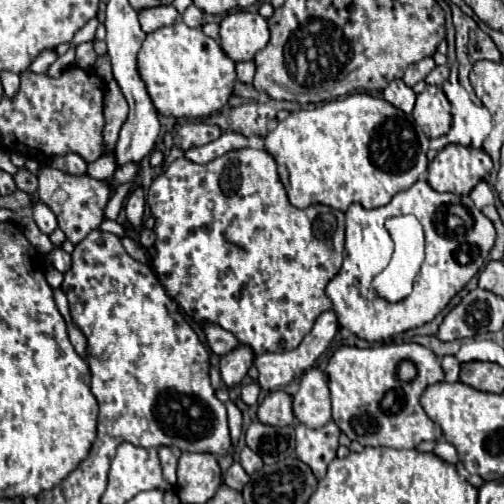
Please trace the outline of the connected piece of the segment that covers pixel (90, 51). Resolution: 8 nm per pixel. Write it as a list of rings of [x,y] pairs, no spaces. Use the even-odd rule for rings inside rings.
[[[81,43],[81,45],[77,45],[75,53],[77,53],[77,65],[79,65],[81,69],[91,69],[91,67],[95,65],[97,53],[95,53],[95,49],[93,49],[91,43]]]

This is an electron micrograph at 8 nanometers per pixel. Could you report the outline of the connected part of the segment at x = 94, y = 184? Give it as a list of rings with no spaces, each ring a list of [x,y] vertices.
[[[45,167],[39,173],[39,199],[51,207],[51,211],[57,215],[59,229],[65,233],[65,237],[77,245],[87,233],[93,229],[99,229],[99,225],[105,221],[105,207],[111,199],[111,189],[105,181],[93,179],[89,175],[69,175],[53,167]]]

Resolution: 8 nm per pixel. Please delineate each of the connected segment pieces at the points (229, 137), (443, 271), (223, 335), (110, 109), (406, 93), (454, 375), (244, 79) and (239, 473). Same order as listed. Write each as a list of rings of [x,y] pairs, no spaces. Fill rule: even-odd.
[[[225,131],[221,133],[219,139],[203,145],[203,147],[195,147],[195,149],[189,149],[185,153],[187,159],[195,161],[195,163],[209,163],[233,149],[241,149],[241,147],[247,147],[247,139],[241,135],[241,133],[235,133],[235,131]]]
[[[417,181],[411,189],[397,193],[391,203],[379,209],[363,209],[359,203],[349,207],[345,229],[345,259],[339,273],[327,285],[327,297],[333,301],[333,311],[341,327],[357,337],[375,343],[397,333],[421,327],[441,313],[451,297],[455,297],[469,279],[487,263],[489,249],[495,243],[493,223],[475,207],[471,197],[453,193],[437,193],[427,181]],[[399,213],[413,213],[423,225],[425,233],[425,261],[415,277],[413,293],[399,303],[389,303],[377,297],[371,279],[383,271],[391,259],[391,237],[385,221]]]
[[[203,321],[201,329],[203,329],[205,337],[207,337],[207,345],[217,355],[227,355],[231,349],[235,349],[239,345],[239,341],[233,337],[233,333],[221,329],[219,325],[211,325],[209,321]]]
[[[111,79],[107,83],[107,93],[105,93],[105,129],[103,129],[105,153],[111,153],[115,149],[115,141],[119,137],[123,121],[127,119],[127,113],[129,113],[127,99],[123,97],[117,81]]]
[[[393,79],[387,89],[383,91],[383,97],[385,101],[389,101],[391,105],[395,105],[397,109],[405,111],[405,113],[411,113],[413,111],[413,105],[415,105],[415,93],[411,87],[407,87],[401,79]]]
[[[453,355],[443,357],[441,367],[443,367],[443,371],[445,371],[445,381],[447,381],[447,383],[455,383],[455,381],[459,379],[459,365],[461,365],[461,363],[459,363]]]
[[[239,61],[237,63],[237,79],[241,83],[251,83],[255,75],[255,63],[253,61]]]
[[[235,461],[235,463],[229,467],[229,471],[225,473],[223,481],[225,481],[225,485],[227,485],[227,487],[241,491],[241,489],[247,485],[249,475],[247,475],[247,473],[245,473],[245,469],[243,469],[243,467],[241,467],[241,465]]]

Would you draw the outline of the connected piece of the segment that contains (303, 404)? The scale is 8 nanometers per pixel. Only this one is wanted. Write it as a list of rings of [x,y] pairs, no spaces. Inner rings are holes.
[[[309,369],[297,395],[293,397],[293,411],[299,423],[319,429],[331,421],[331,397],[327,387],[327,375],[319,369]]]

